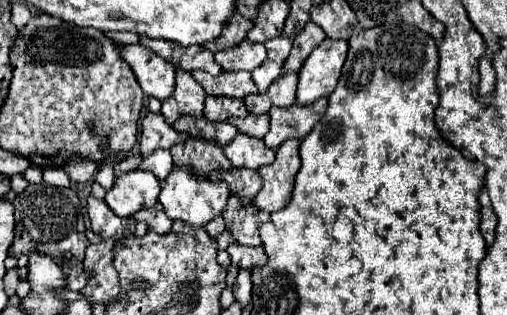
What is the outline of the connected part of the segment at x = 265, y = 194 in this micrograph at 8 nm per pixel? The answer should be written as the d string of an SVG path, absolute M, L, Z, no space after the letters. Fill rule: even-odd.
M288 139L288 143L282 143L276 151L276 161L270 165L264 165L258 169L258 175L262 177L264 185L258 191L252 205L260 211L280 211L288 205L292 199L294 179L300 169L300 157L298 157L298 139Z

